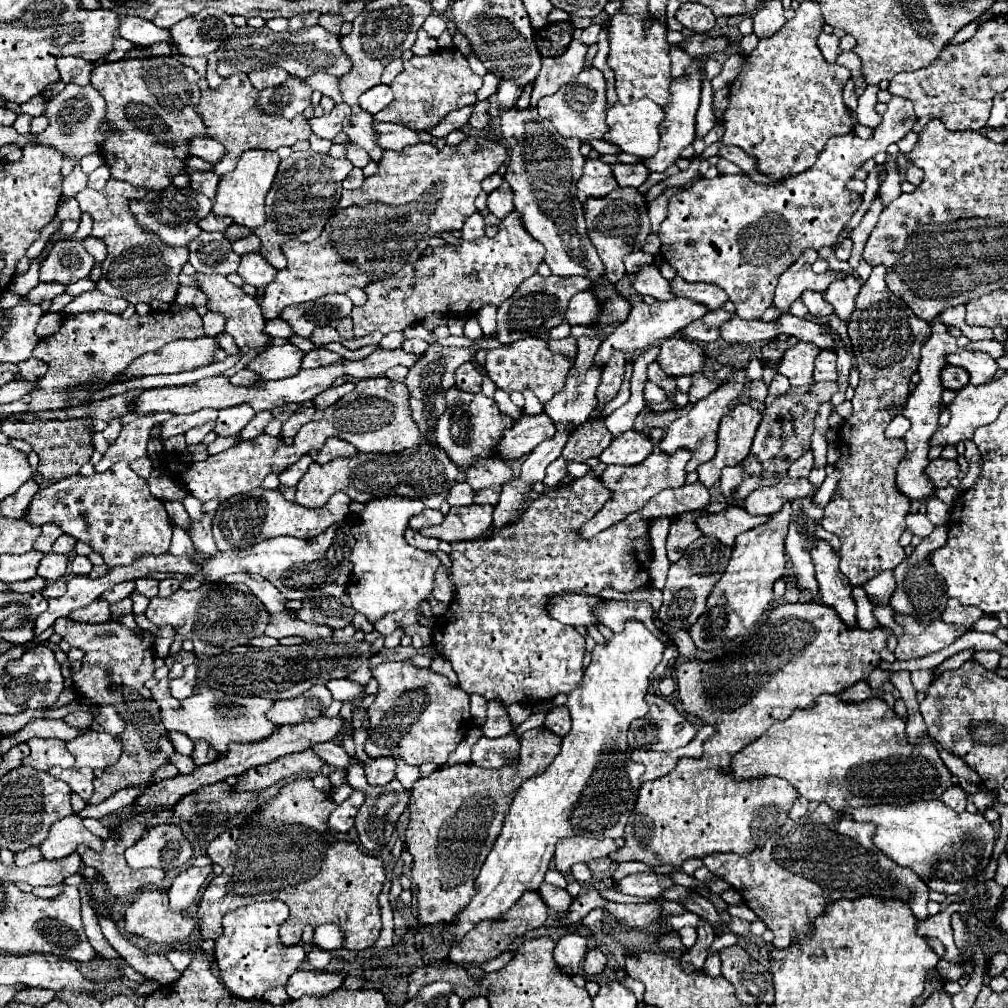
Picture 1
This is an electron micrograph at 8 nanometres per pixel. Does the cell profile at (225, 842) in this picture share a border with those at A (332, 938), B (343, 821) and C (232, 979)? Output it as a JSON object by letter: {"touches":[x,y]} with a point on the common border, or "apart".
{"A":{"touches":[334,925]},"B":{"touches":[328,818]},"C":{"touches":[254,902]}}

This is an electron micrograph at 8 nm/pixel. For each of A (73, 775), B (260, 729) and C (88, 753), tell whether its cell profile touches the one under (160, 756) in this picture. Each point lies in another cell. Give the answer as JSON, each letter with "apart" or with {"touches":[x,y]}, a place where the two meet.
{"A":{"touches":[93,789]},"B":{"touches":[159,710]},"C":{"touches":[118,756]}}

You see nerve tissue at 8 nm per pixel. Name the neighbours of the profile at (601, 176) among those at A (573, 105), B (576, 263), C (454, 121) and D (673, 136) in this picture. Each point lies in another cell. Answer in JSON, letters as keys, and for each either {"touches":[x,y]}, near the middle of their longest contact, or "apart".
{"A":"apart","B":{"touches":[576,184]},"C":"apart","D":"apart"}

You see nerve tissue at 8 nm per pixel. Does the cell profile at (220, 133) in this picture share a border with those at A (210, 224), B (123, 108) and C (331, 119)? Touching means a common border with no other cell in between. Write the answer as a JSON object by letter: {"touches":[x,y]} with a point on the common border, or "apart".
{"A":"apart","B":{"touches":[197,105]},"C":{"touches":[310,126]}}

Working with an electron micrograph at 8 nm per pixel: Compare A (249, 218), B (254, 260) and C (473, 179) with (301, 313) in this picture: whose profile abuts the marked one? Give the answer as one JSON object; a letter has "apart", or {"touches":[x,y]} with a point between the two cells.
{"A":"apart","B":"apart","C":{"touches":[312,300]}}

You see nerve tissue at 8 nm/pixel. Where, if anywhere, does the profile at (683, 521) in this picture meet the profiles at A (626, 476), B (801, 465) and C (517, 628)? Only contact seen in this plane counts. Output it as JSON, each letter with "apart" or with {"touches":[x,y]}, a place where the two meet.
{"A":"apart","B":"apart","C":{"touches":[686,512]}}

